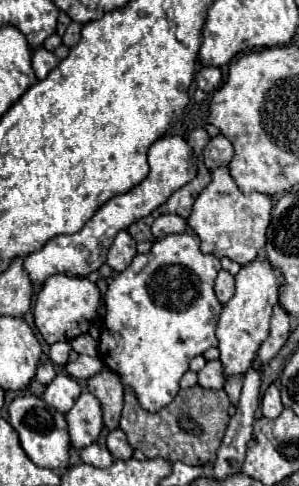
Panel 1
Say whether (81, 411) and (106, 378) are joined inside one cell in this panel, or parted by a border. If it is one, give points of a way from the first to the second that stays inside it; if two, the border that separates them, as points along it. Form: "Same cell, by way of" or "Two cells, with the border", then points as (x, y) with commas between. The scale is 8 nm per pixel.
Two cells, with the border (84, 388), (93, 393), (93, 395), (97, 397), (99, 401), (101, 401), (101, 405), (103, 408), (104, 428)

